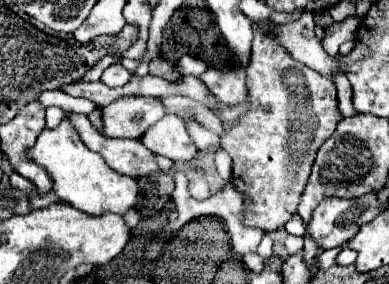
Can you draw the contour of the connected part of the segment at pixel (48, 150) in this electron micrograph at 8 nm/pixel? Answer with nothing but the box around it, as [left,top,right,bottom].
[28,113,138,215]

